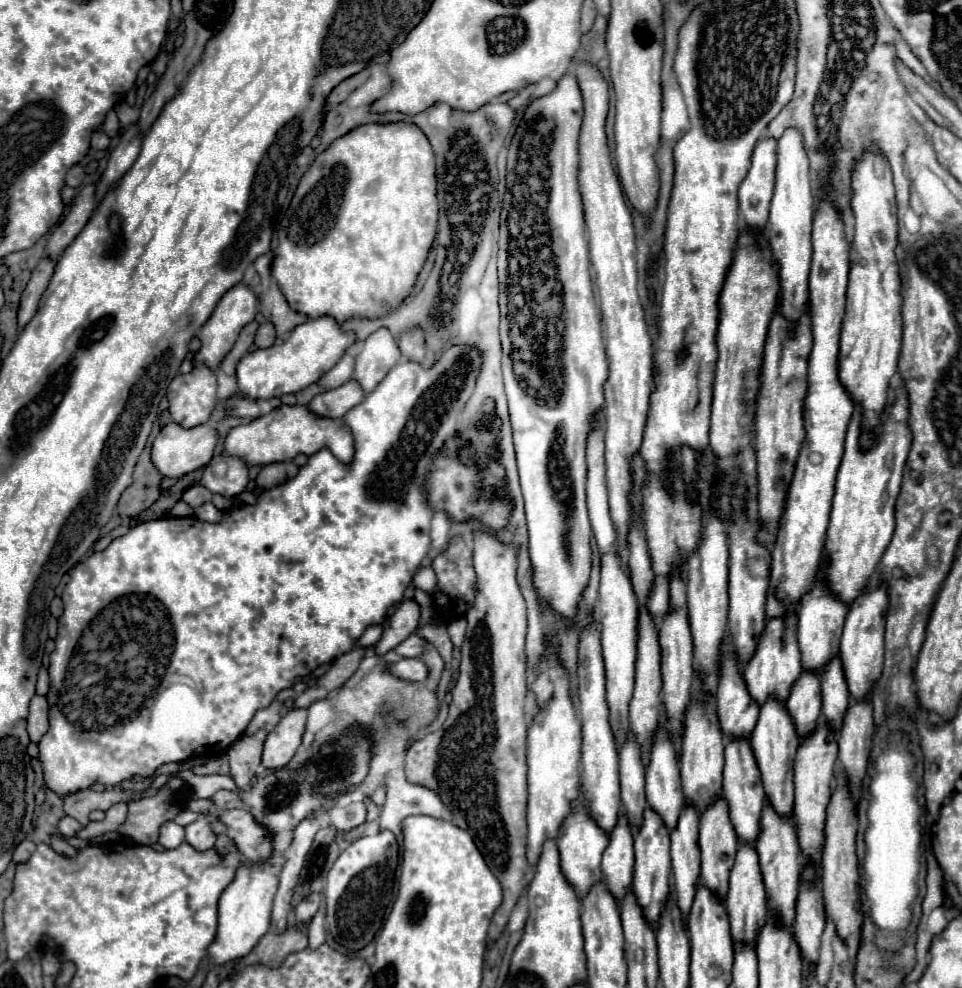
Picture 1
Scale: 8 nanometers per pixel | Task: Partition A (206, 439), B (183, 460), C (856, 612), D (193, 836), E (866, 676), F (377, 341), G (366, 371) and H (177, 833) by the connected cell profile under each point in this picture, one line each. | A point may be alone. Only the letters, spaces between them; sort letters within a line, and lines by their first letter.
A B
C E
D
F G
H

